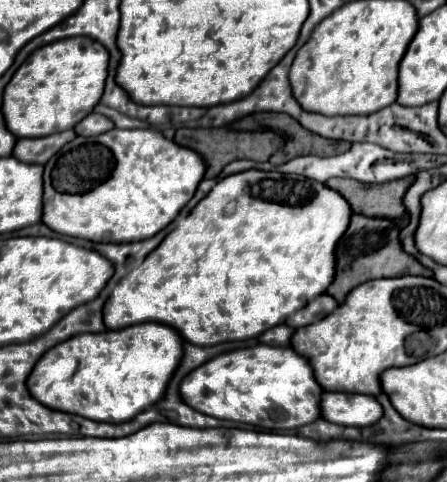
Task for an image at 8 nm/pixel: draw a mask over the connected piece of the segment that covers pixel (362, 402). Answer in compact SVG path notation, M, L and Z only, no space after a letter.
M327 393L321 395L321 417L337 423L337 425L353 425L353 427L367 427L379 421L383 409L375 397L363 397L353 393Z

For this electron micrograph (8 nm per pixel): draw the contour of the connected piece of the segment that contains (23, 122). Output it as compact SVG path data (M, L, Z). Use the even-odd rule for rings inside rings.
M87 37L61 39L33 51L5 87L1 113L7 129L15 137L45 137L55 131L73 129L99 103L107 63L107 49Z

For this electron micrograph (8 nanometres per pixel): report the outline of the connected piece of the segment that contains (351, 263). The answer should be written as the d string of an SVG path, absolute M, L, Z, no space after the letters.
M351 215L349 227L337 243L335 249L335 277L327 287L327 295L331 295L337 303L341 303L355 285L361 285L369 279L379 277L403 277L403 275L423 275L431 277L431 271L419 265L411 255L405 255L399 245L399 229L389 219L371 219L363 215Z

